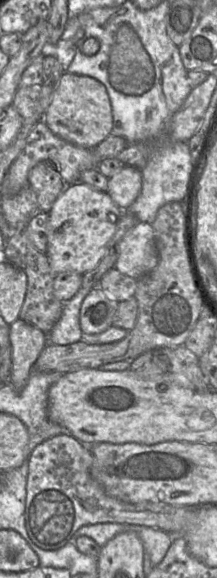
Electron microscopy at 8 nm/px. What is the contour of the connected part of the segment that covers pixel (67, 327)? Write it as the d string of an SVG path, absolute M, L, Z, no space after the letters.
M95 285L82 287L72 299L64 304L59 321L48 334L49 343L69 345L83 340L84 335L79 322L80 308L85 296L94 287Z

